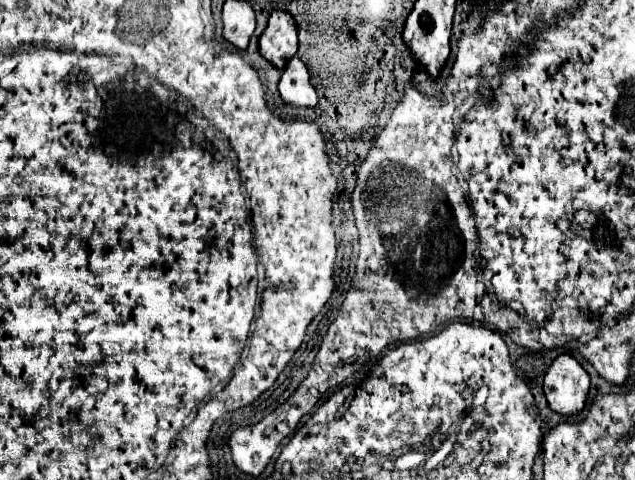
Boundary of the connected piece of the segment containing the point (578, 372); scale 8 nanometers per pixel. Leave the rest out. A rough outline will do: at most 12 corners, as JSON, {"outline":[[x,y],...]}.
{"outline":[[560,354],[544,376],[548,406],[582,412],[588,372]]}

